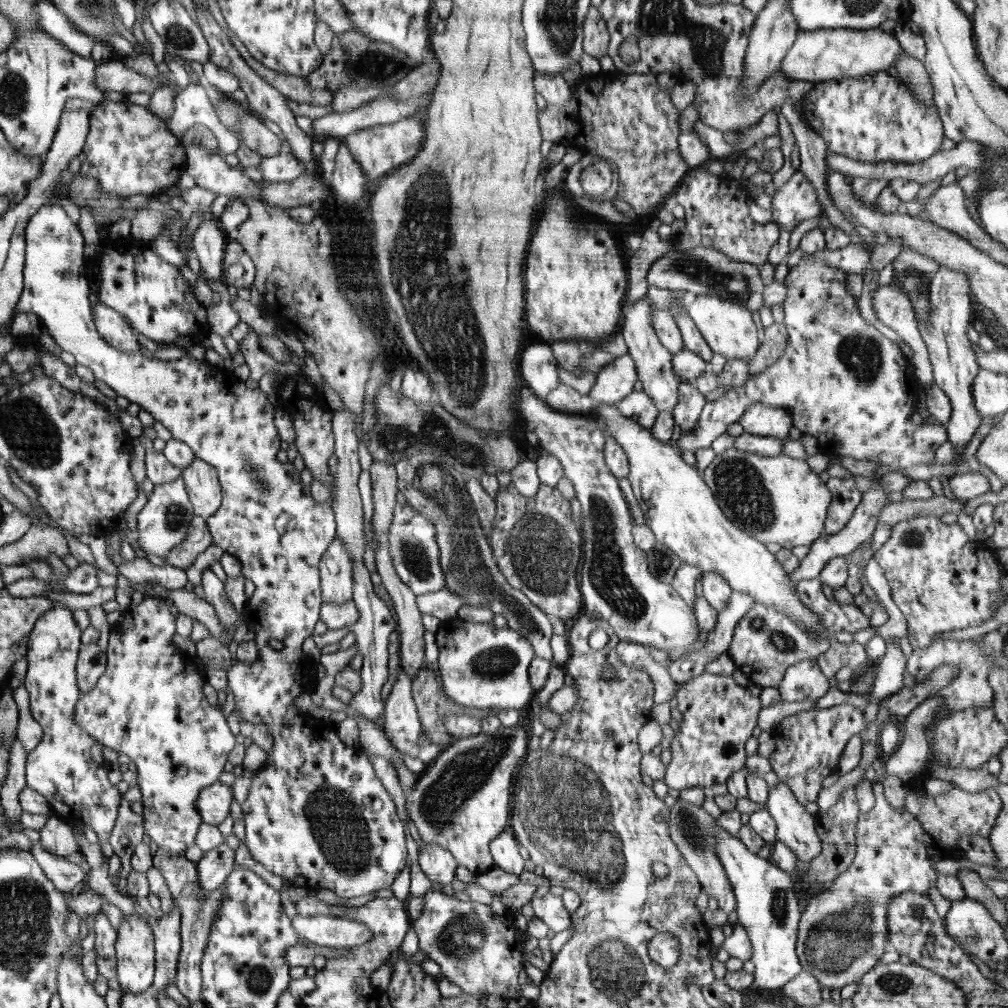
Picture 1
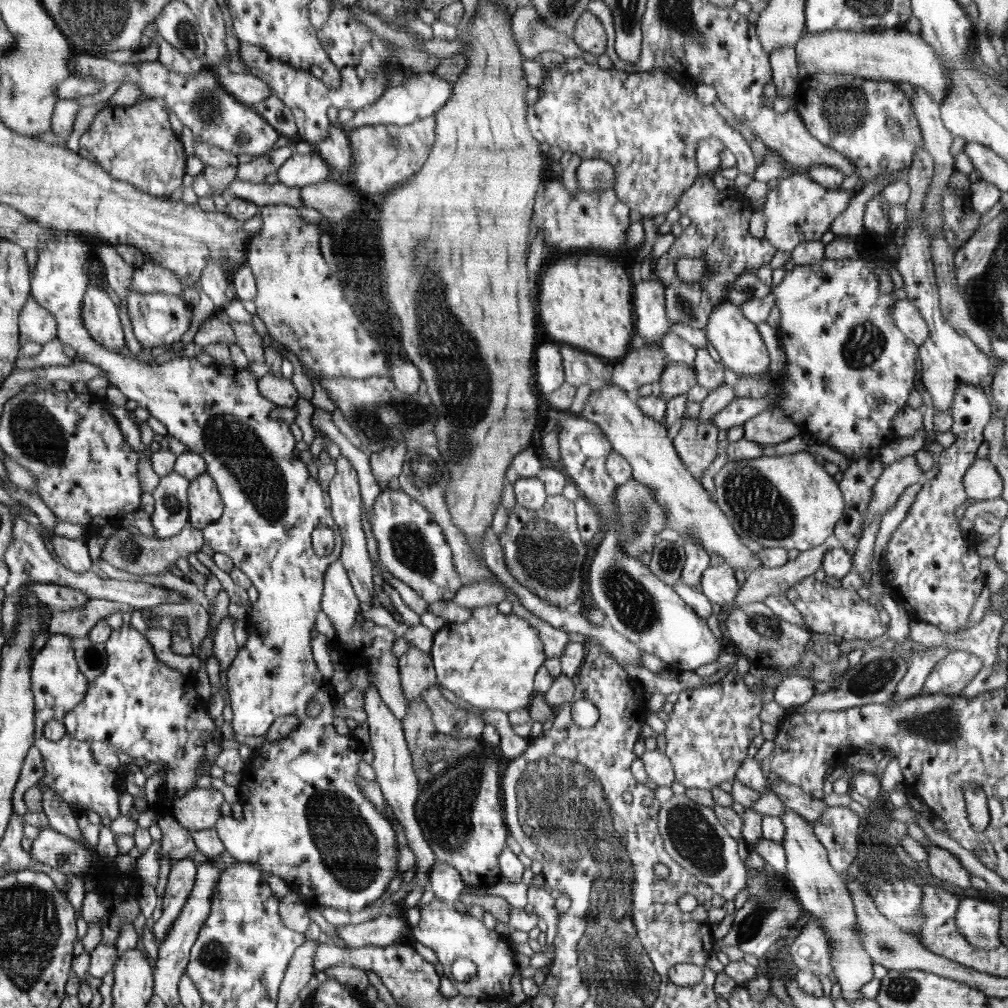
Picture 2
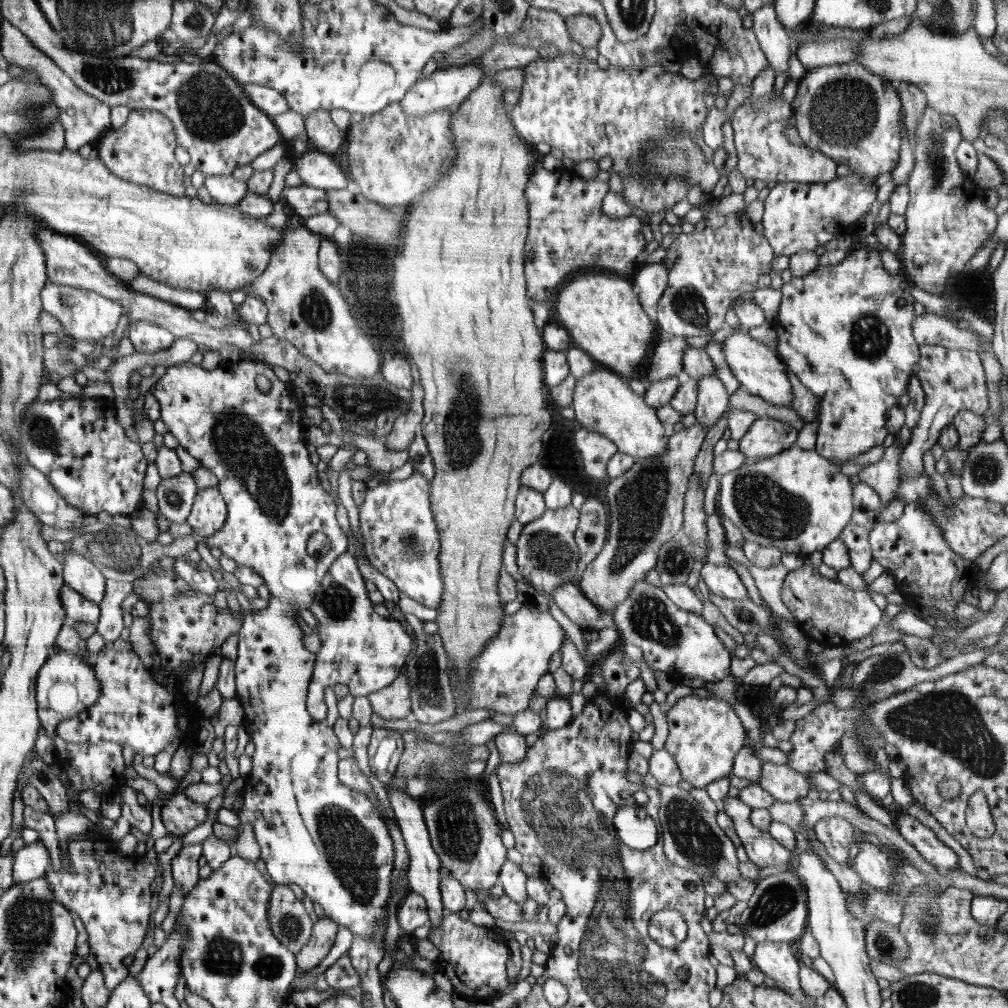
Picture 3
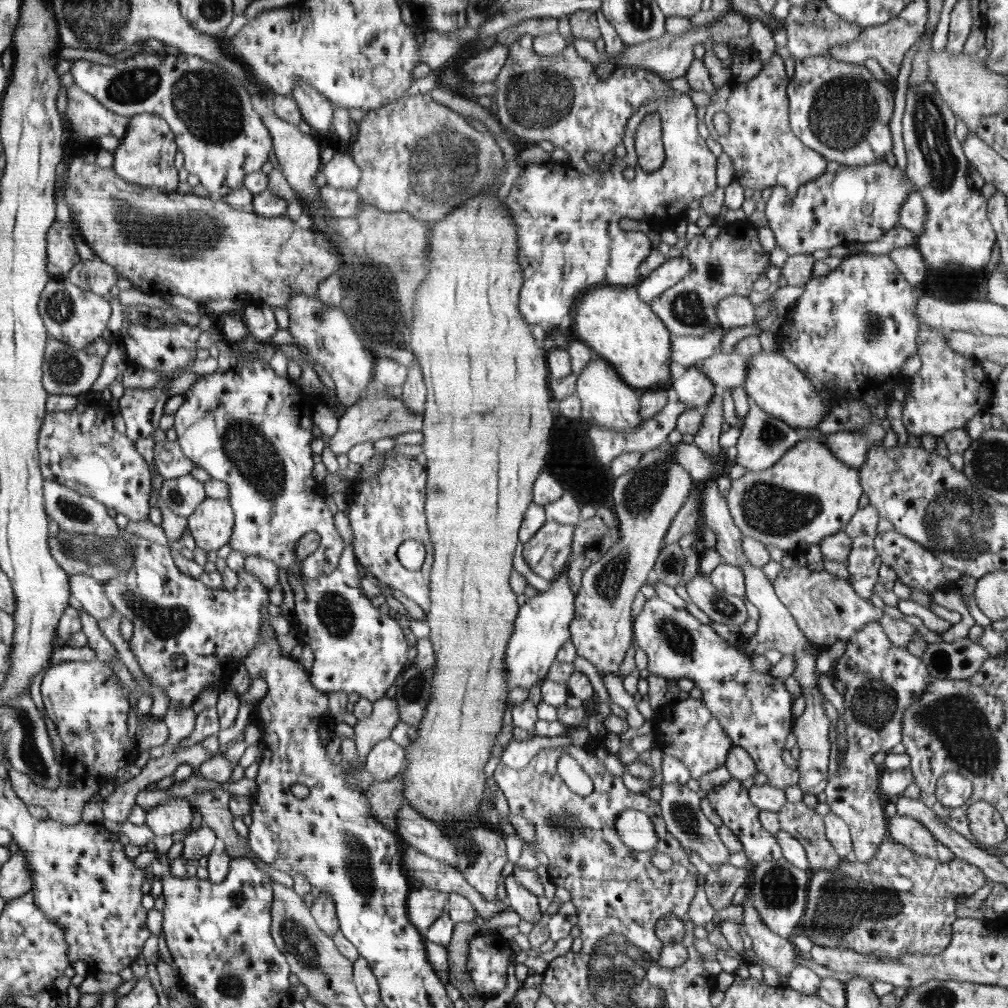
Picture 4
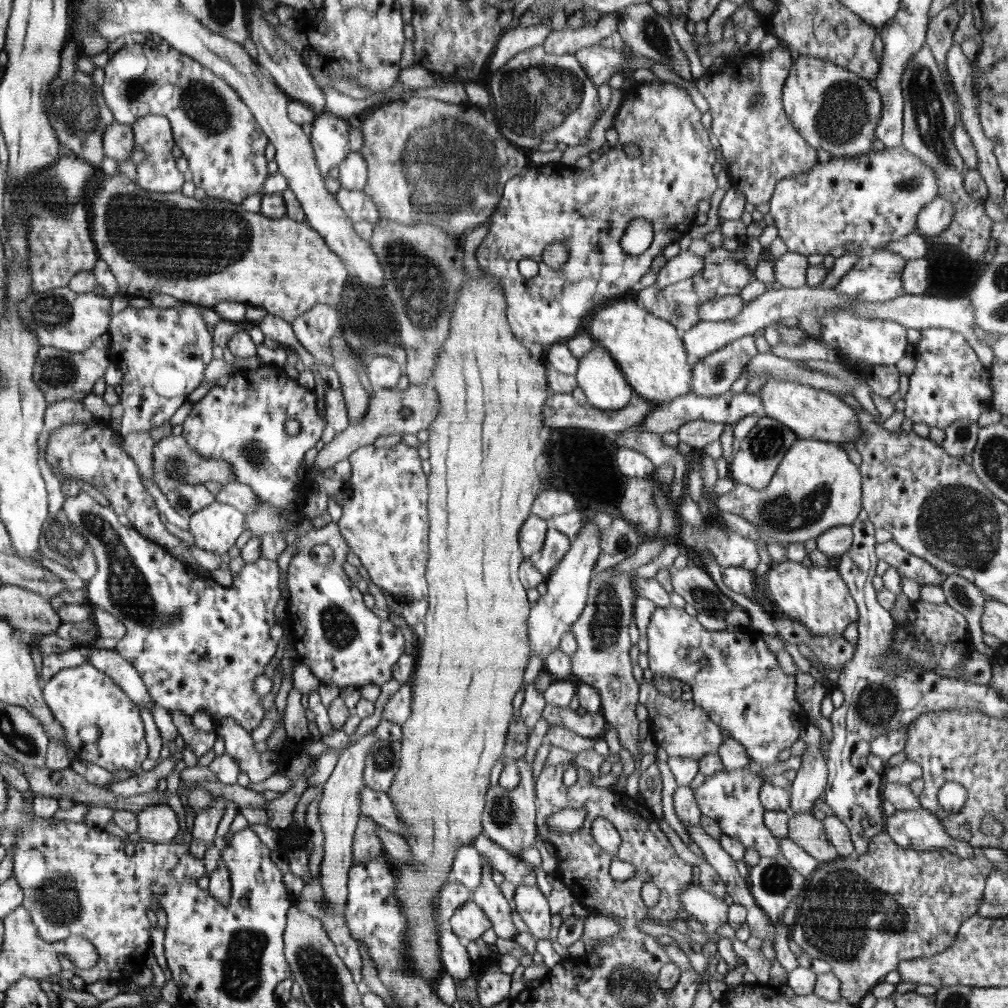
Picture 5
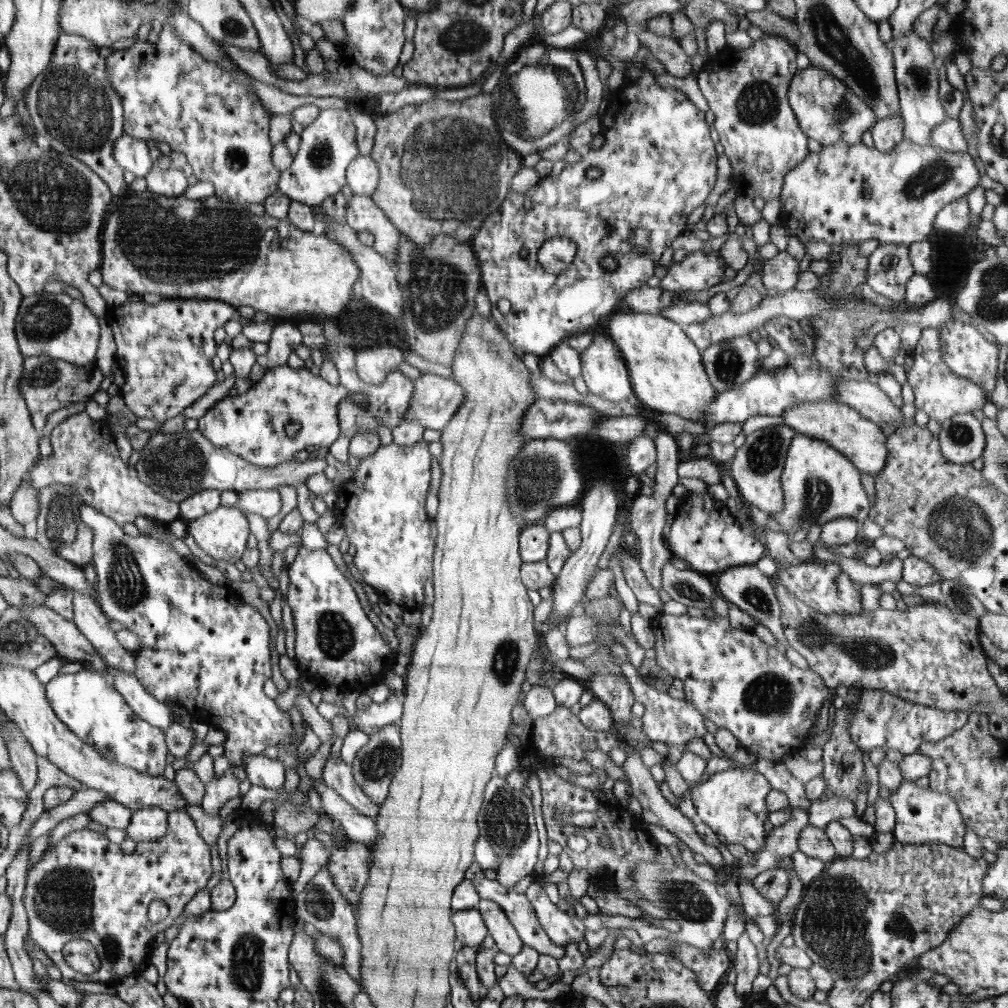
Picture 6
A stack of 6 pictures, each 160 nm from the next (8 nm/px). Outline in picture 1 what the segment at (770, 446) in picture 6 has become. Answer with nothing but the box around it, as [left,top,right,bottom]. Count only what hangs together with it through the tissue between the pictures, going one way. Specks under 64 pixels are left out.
[738,402,793,440]

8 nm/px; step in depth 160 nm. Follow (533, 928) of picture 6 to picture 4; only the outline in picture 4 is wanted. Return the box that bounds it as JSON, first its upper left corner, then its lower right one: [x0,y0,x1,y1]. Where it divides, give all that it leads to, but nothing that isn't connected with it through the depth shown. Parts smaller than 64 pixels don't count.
[396,804,457,868]

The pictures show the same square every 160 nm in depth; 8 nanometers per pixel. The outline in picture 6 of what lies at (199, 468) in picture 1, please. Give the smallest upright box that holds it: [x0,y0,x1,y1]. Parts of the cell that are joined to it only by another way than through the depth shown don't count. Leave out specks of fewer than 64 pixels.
[187,506,248,563]

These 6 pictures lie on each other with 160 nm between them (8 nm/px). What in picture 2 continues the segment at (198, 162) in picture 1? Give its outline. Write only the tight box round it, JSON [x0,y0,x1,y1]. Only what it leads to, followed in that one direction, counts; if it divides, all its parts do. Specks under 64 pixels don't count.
[227,176,304,209]

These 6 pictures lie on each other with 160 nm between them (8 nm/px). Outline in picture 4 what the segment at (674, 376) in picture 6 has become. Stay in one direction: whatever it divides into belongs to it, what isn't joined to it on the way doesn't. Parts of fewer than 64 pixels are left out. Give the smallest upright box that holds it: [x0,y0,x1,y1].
[574,286,672,388]

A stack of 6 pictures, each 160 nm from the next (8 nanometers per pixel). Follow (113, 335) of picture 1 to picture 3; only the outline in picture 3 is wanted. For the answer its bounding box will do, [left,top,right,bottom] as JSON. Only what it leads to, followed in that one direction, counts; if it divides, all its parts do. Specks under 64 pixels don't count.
[42,284,122,342]

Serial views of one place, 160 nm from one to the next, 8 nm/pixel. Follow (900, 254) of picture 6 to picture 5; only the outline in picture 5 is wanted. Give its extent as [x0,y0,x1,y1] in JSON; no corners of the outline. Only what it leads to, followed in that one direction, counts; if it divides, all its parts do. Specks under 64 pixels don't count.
[835,248,906,302]

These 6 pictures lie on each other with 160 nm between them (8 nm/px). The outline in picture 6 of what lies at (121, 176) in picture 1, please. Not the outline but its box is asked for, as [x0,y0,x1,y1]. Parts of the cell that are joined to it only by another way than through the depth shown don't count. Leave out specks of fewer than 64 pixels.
[145,164,188,197]

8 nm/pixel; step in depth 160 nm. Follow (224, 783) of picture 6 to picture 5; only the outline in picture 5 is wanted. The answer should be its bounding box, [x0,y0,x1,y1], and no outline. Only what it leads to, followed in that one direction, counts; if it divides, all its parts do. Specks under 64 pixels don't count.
[192,796,227,848]

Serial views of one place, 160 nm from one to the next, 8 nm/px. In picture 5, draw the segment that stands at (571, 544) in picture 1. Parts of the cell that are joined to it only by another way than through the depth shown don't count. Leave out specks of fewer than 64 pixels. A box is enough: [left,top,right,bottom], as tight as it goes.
[524,525,571,580]

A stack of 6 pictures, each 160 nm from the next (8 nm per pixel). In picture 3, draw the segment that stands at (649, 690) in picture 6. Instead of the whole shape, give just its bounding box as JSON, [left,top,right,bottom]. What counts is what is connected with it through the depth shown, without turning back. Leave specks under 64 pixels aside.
[665,695,747,789]

